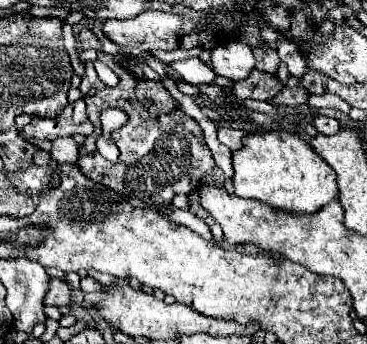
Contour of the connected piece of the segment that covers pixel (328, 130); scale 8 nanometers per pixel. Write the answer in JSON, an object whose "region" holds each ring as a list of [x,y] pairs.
{"region":[[[317,116],[313,118],[313,126],[321,132],[321,134],[337,134],[341,130],[341,124],[337,118],[327,118],[327,116]]]}

